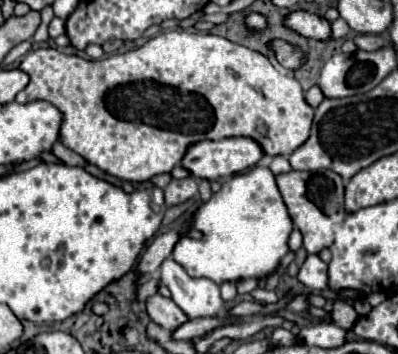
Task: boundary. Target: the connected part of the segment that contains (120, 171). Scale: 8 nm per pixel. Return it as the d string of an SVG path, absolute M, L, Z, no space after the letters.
M170 30L136 50L102 60L86 60L56 48L36 48L26 54L18 70L26 72L30 82L18 92L16 102L46 100L54 104L62 112L60 142L86 162L130 182L146 182L156 174L172 172L172 168L182 162L188 148L202 140L248 136L254 138L268 156L292 154L306 142L314 118L314 110L306 104L302 86L294 76L276 70L260 52L216 34Z

